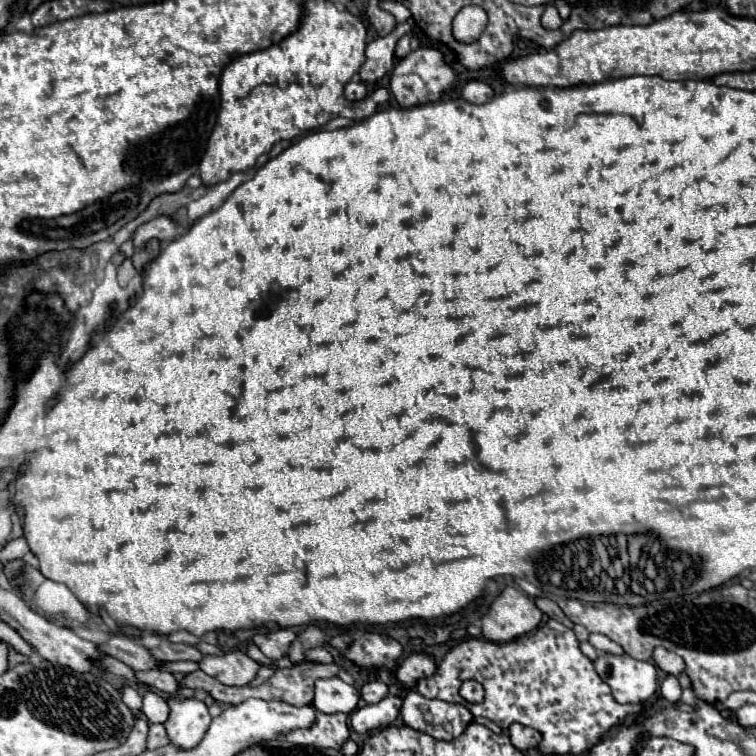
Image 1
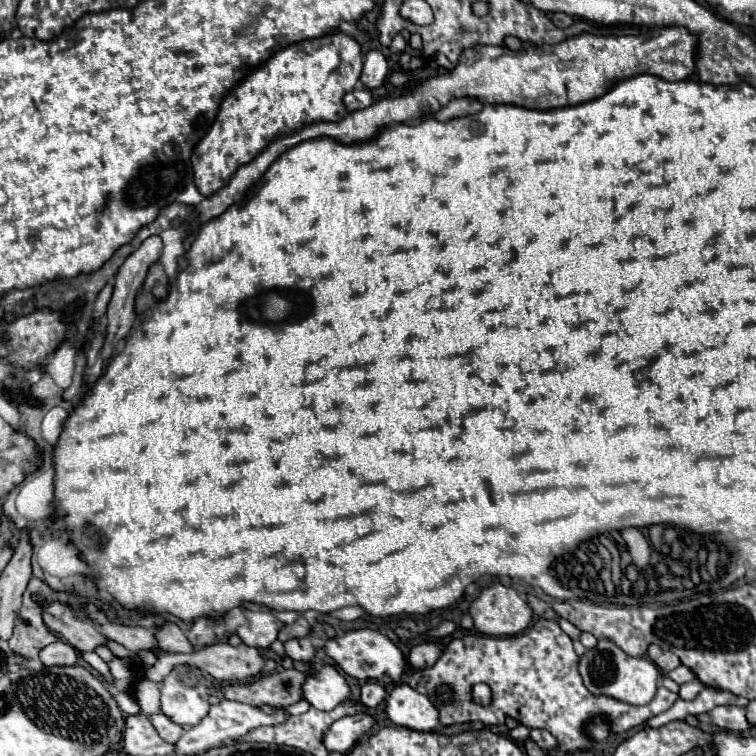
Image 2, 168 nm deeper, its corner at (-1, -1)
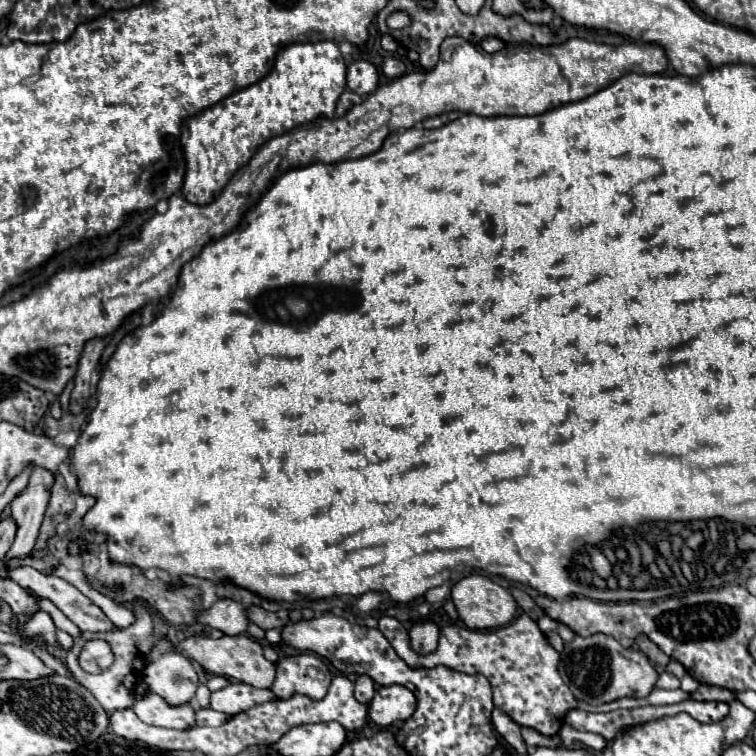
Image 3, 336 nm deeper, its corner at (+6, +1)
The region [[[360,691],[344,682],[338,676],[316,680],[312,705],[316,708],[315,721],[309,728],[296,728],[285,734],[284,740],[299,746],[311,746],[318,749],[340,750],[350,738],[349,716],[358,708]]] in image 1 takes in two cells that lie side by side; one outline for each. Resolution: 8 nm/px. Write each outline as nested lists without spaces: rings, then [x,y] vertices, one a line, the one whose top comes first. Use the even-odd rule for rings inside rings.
[[[338,676],[316,680],[312,705],[324,714],[348,714],[358,708],[360,691]]]
[[[315,711],[315,721],[309,728],[296,728],[285,734],[284,740],[299,746],[340,750],[350,738],[348,714],[324,714]]]

